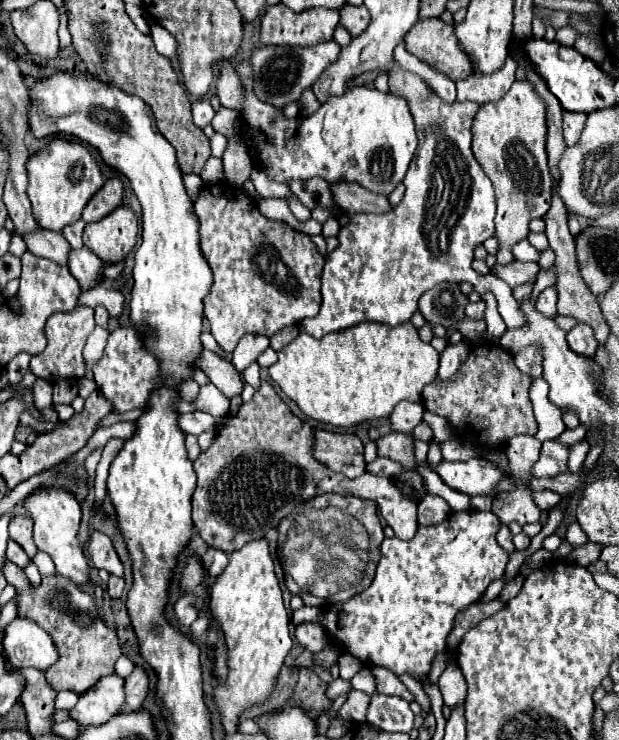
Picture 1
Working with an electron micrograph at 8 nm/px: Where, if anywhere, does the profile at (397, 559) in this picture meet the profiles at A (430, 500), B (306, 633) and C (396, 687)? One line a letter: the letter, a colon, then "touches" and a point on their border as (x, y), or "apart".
A: touches (436, 523)
B: touches (327, 633)
C: touches (385, 667)

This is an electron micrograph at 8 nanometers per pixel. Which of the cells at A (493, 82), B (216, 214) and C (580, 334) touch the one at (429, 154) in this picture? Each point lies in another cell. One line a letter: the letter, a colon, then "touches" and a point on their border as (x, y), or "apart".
A: touches (469, 100)
B: touches (320, 295)
C: apart

